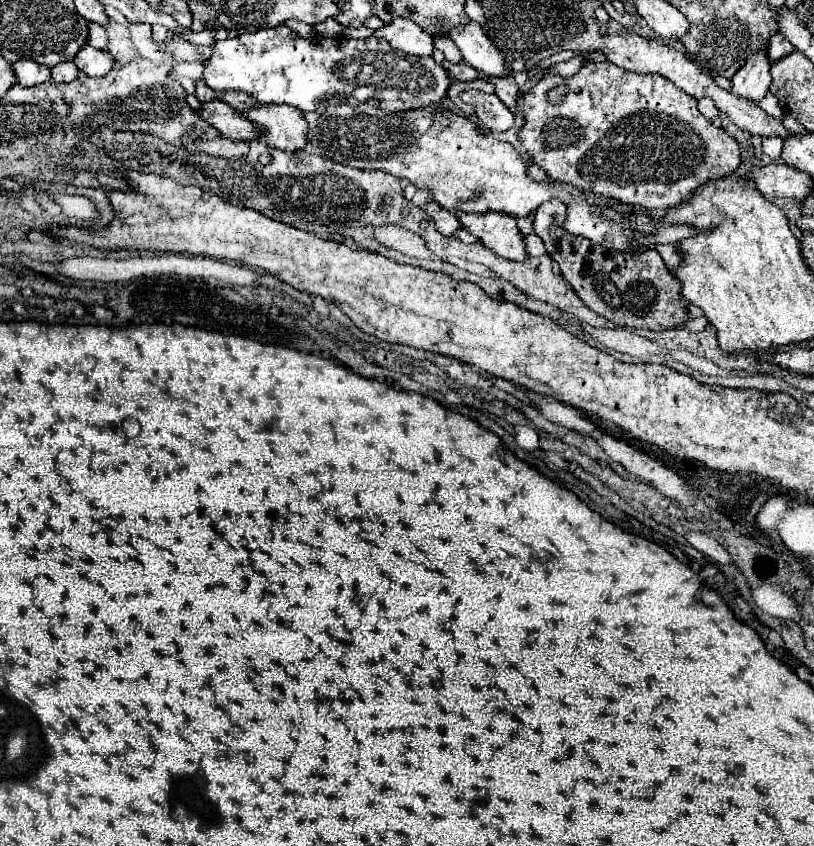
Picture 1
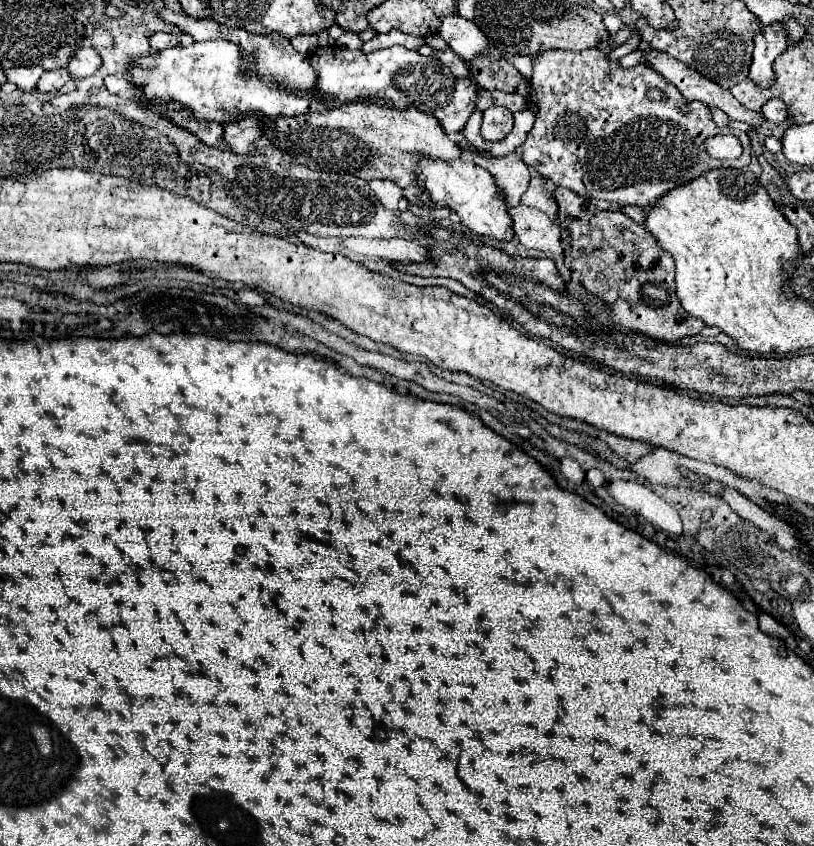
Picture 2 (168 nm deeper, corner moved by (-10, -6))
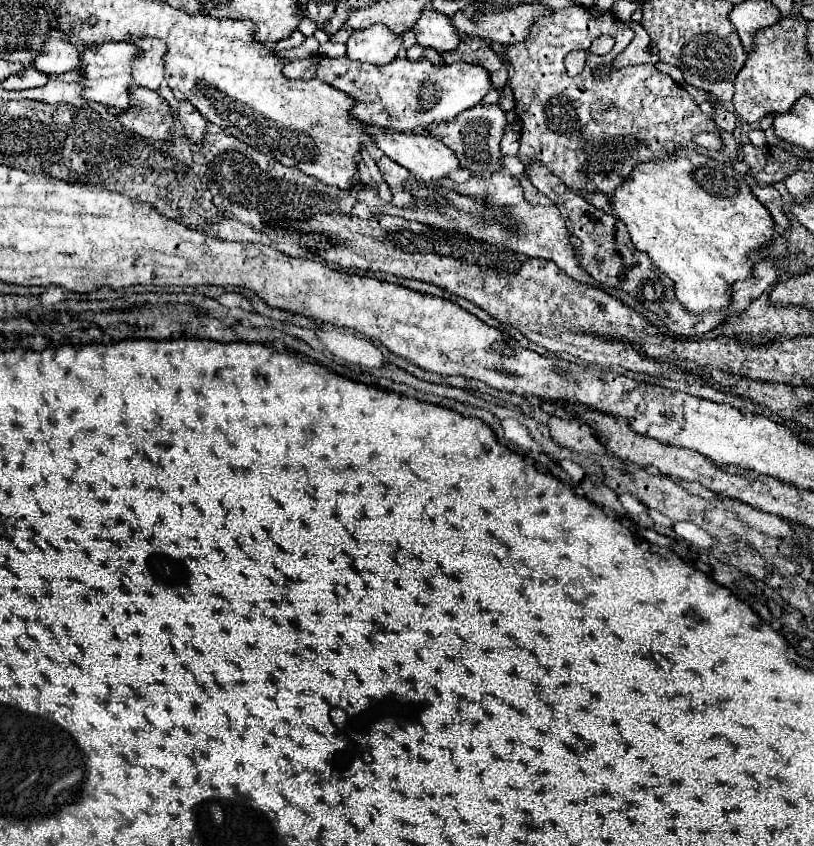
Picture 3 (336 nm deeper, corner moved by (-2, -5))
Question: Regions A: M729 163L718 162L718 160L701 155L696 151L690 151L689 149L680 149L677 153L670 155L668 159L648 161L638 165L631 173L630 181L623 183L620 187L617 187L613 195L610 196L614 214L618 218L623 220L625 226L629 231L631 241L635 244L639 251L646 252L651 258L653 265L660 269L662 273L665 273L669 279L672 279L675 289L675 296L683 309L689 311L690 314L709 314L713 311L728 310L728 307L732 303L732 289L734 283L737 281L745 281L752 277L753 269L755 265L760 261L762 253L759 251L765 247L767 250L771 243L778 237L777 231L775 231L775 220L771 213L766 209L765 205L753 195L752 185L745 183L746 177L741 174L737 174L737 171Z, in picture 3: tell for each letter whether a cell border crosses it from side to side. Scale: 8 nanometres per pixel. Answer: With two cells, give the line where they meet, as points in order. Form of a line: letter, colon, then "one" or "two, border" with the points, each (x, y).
A: one

